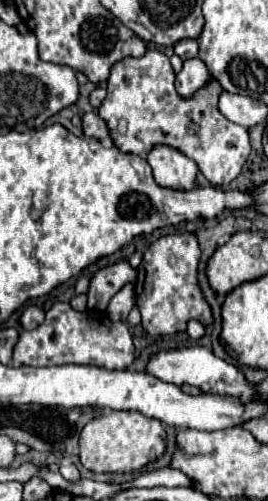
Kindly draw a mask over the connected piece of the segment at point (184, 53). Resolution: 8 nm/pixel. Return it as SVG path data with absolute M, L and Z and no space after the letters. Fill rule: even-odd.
M183 39L175 45L175 53L183 59L183 61L189 61L191 57L197 57L199 55L199 45L195 39Z

